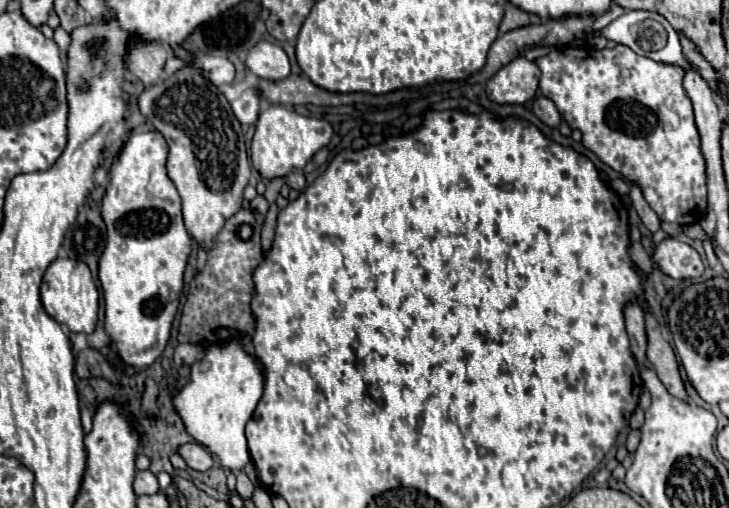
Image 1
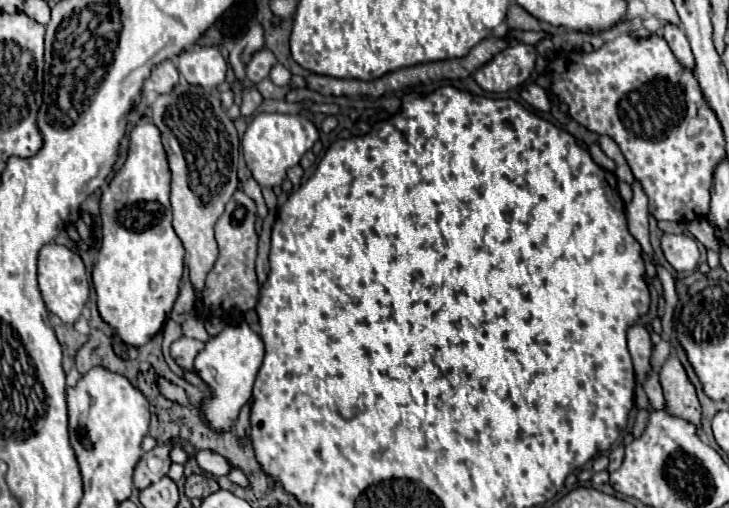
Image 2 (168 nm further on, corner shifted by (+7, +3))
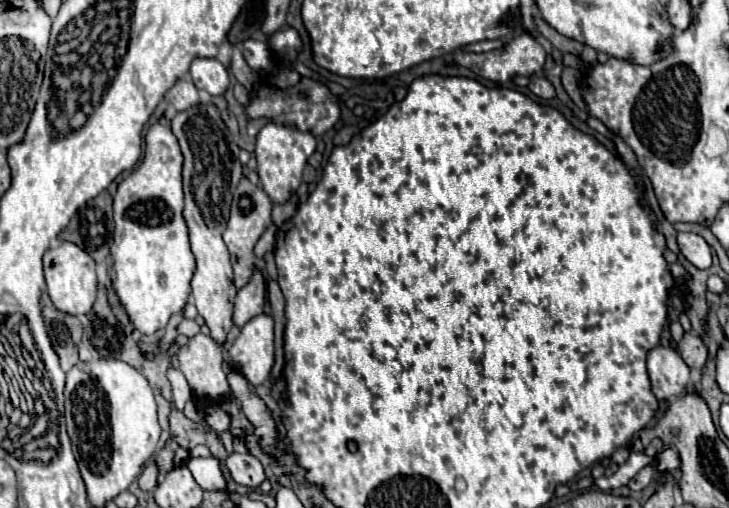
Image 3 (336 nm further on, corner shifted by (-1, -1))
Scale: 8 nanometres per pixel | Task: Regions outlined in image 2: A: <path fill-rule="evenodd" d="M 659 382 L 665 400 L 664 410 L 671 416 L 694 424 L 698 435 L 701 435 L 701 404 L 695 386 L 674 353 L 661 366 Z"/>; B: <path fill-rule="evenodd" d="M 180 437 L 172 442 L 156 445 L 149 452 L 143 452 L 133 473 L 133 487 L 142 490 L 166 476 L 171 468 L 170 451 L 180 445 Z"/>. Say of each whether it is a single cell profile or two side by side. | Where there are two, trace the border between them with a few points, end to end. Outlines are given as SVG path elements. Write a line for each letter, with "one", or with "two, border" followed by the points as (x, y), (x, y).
A: one
B: one

